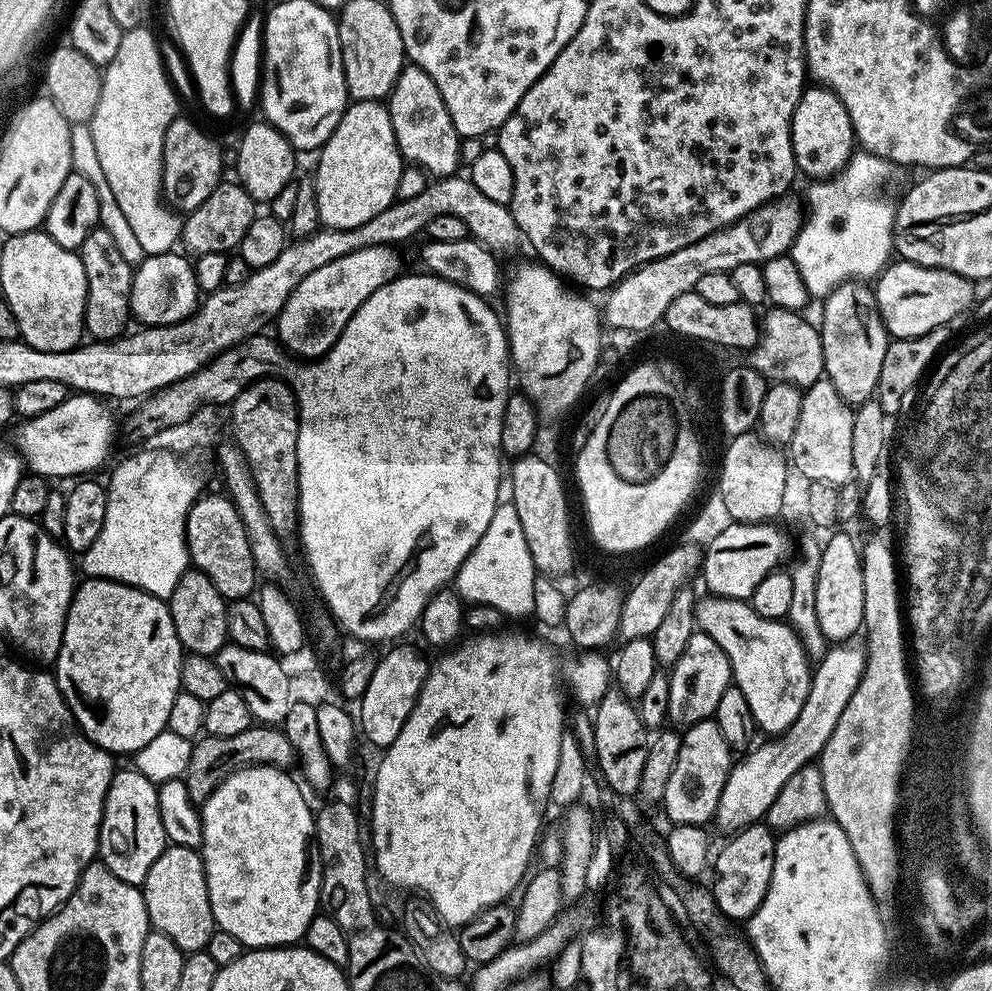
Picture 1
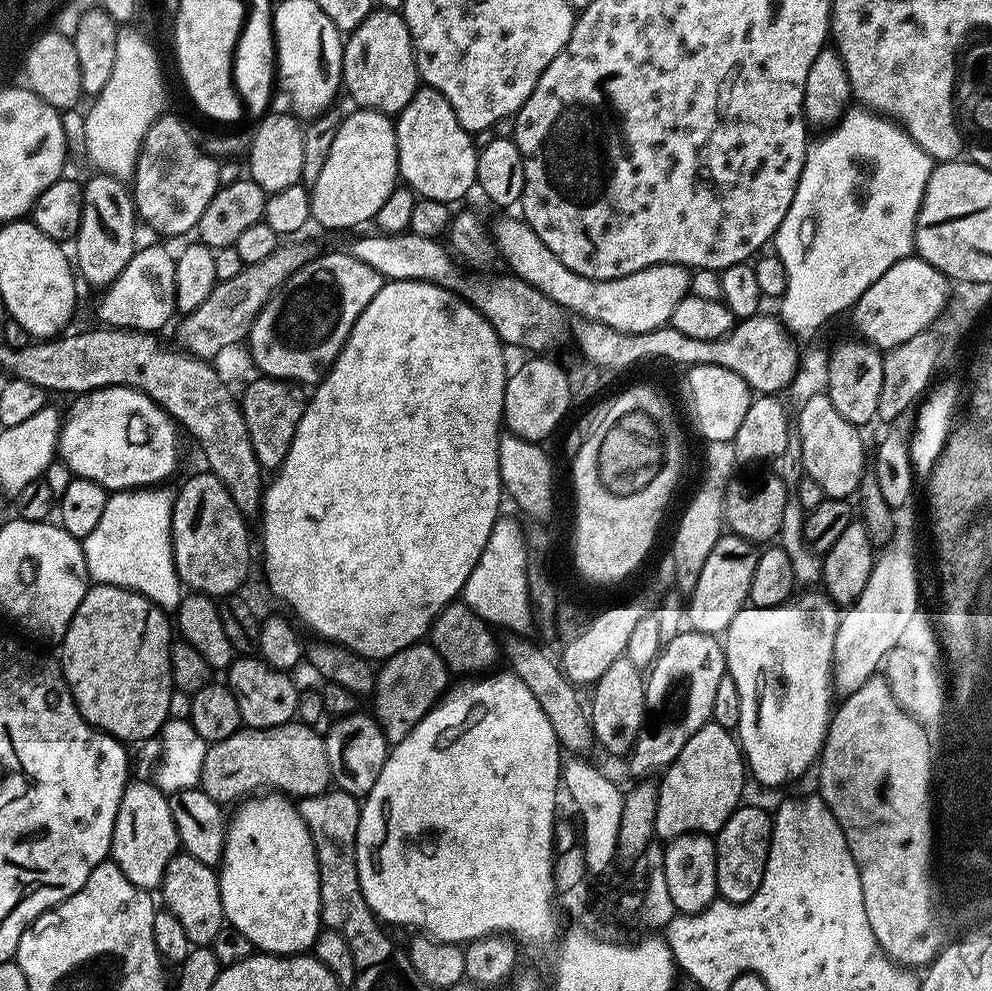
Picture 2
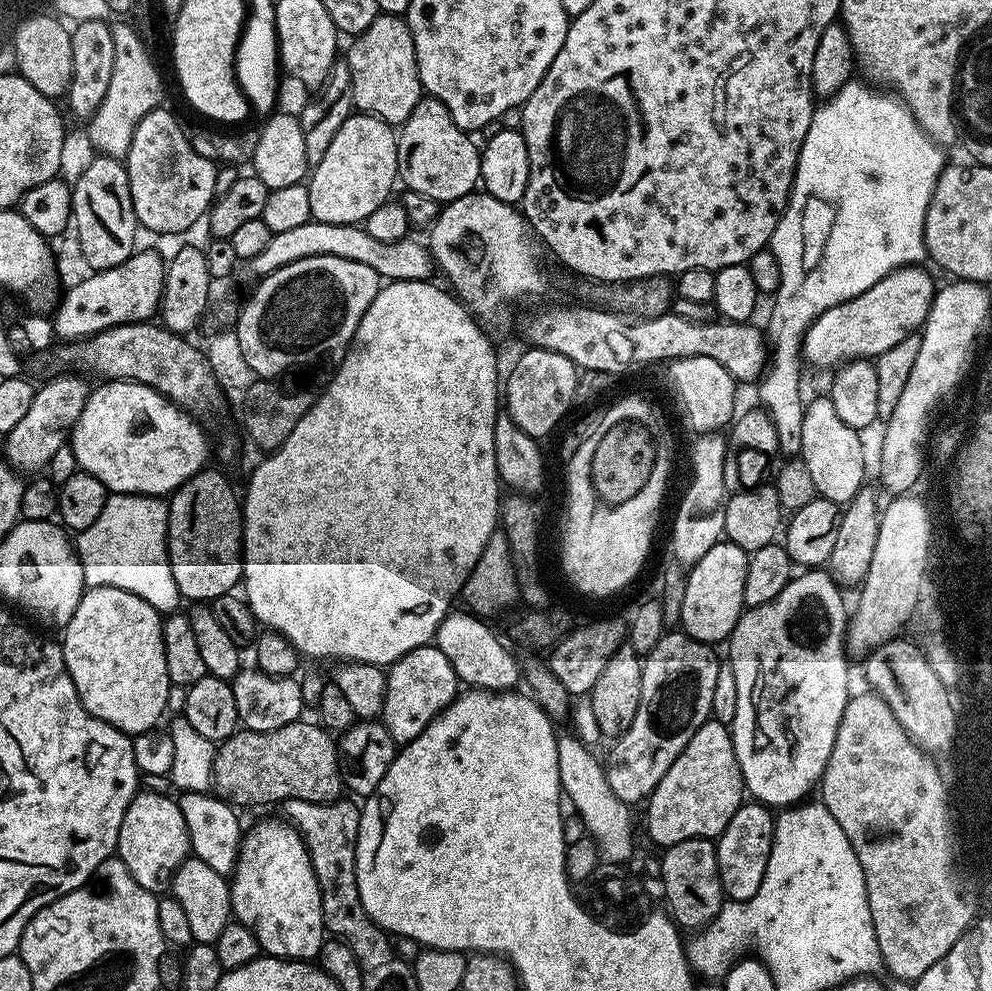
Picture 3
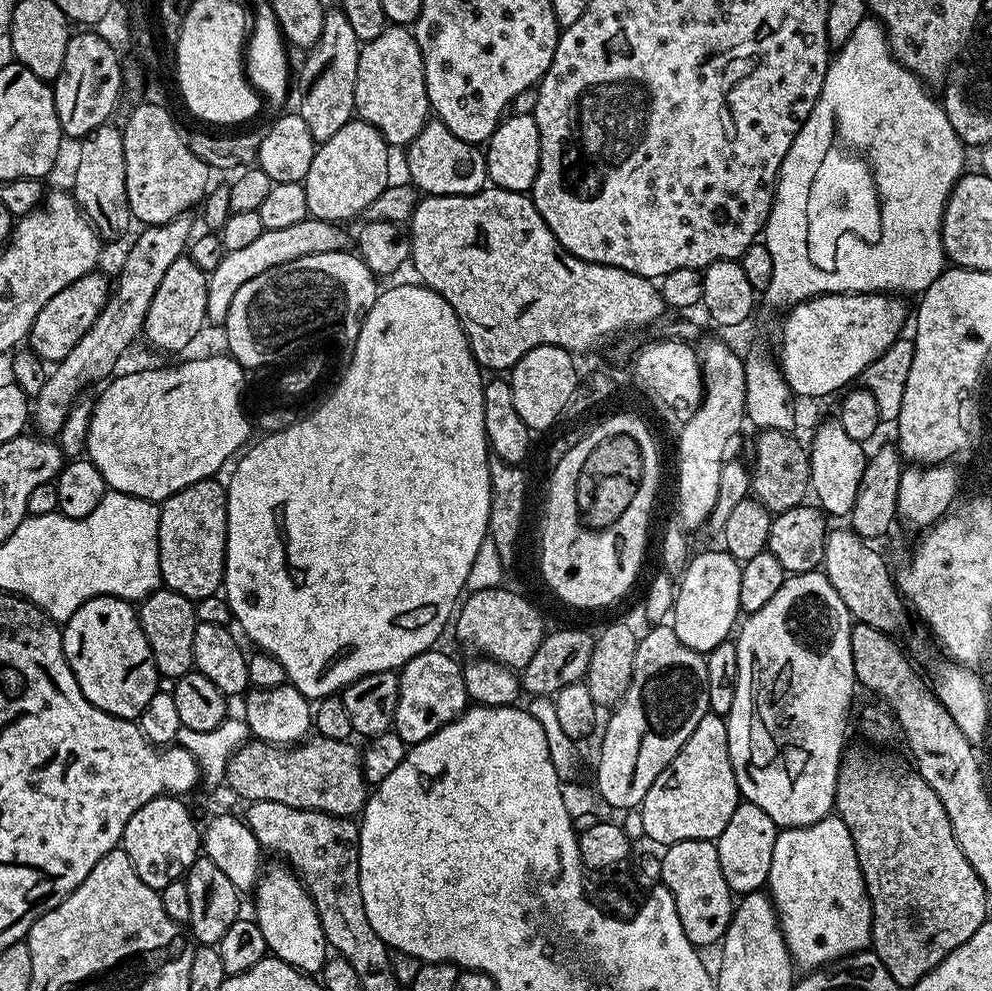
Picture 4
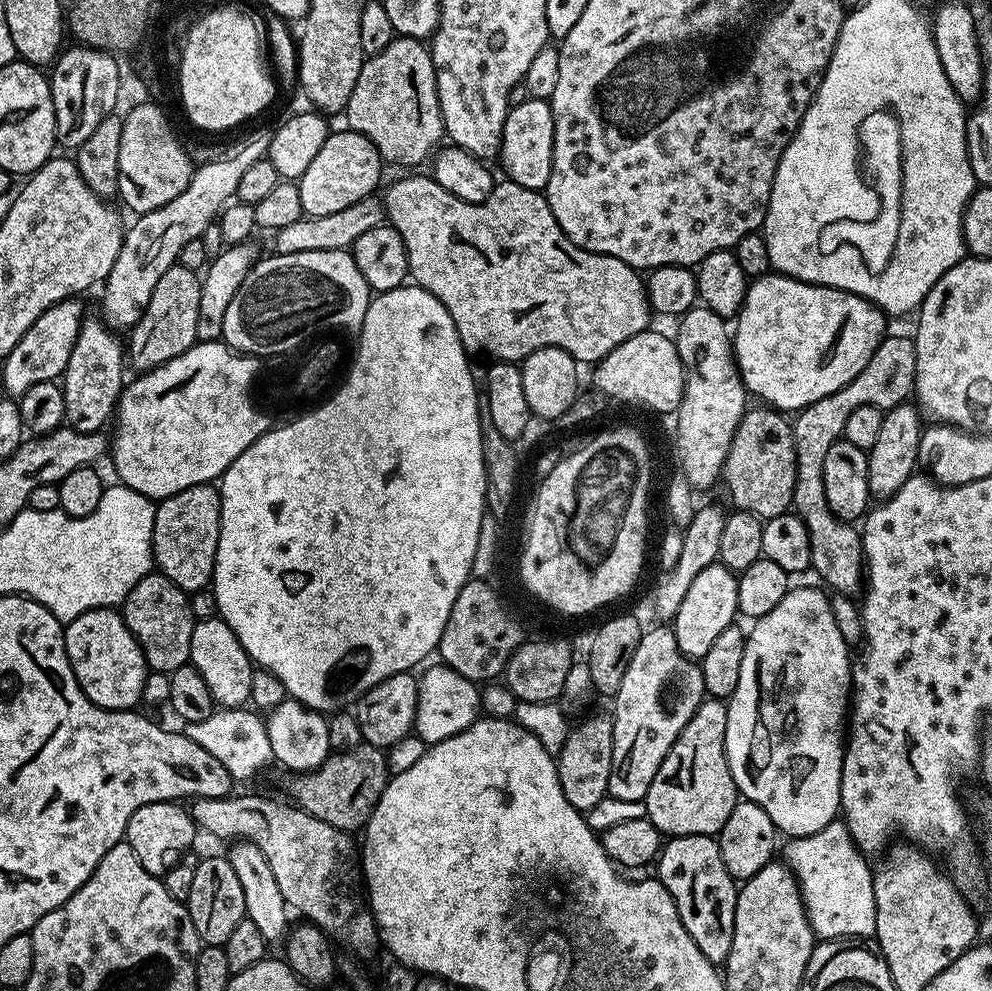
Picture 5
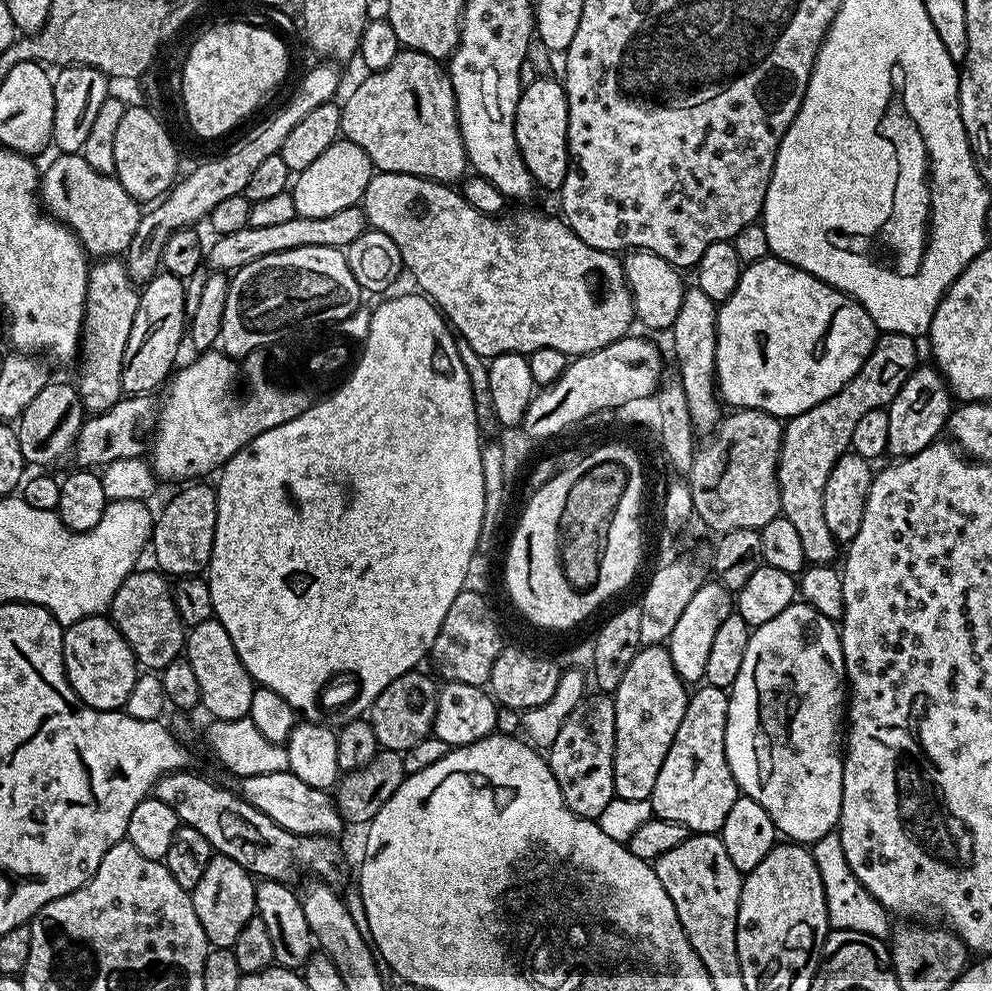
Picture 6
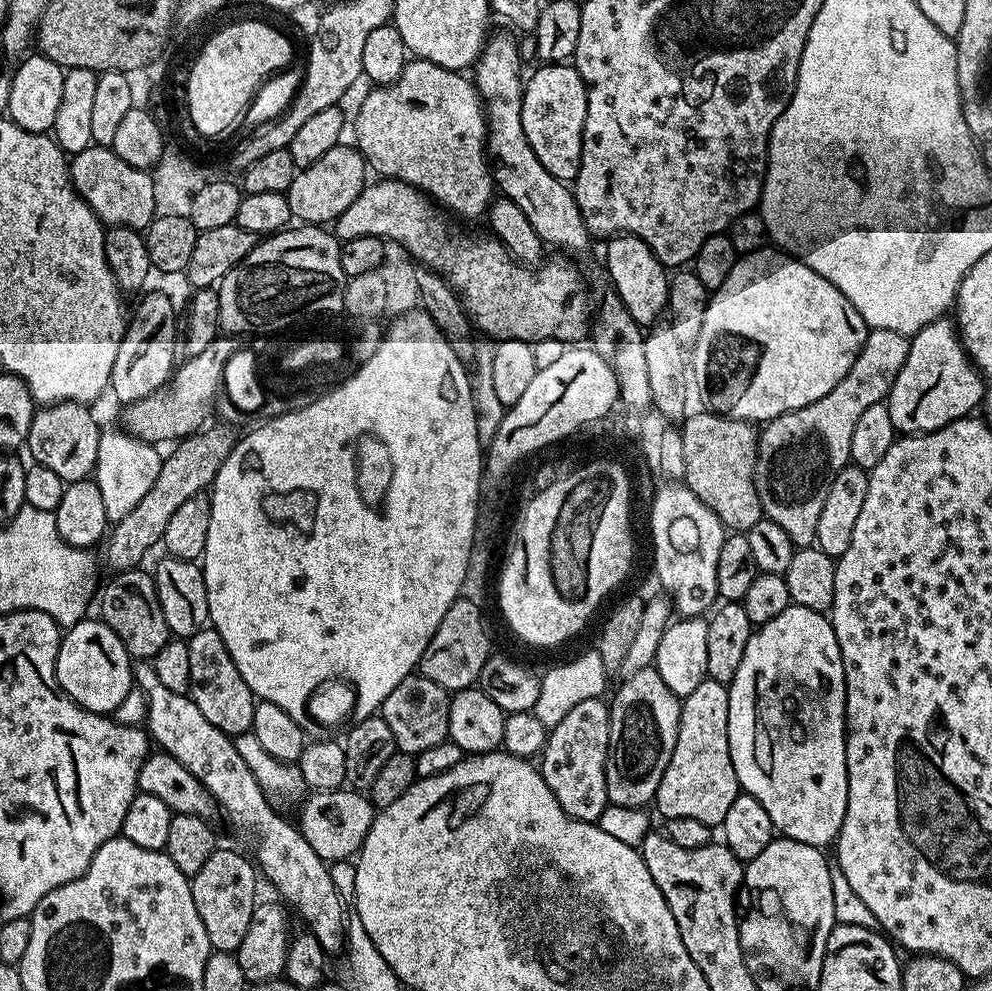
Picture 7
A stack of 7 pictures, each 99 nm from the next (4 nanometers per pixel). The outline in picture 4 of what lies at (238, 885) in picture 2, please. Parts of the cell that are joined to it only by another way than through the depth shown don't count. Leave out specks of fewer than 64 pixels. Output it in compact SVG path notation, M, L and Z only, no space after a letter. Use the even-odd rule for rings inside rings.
M280 864L274 865L273 868L265 867L260 879L256 881L254 889L256 925L262 930L271 955L285 960L290 966L302 972L319 973L330 955L328 939L324 937L322 930L322 922L299 876L292 871L291 867Z

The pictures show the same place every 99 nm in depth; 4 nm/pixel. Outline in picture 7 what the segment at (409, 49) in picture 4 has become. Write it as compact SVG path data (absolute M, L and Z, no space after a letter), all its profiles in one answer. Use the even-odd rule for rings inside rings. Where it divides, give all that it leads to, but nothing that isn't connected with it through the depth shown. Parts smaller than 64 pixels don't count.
M409 59L393 84L373 87L355 112L354 144L360 149L371 171L373 168L380 172L376 174L381 177L413 184L453 217L456 215L464 220L476 220L487 213L494 199L494 176L486 155L486 109L475 83L464 76L467 75L451 72L449 68L443 68L429 60Z

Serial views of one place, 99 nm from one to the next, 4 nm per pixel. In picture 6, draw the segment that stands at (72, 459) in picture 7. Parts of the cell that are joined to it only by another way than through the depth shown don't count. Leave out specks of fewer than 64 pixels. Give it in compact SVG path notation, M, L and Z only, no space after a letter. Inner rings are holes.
M49 381L30 405L24 408L16 426L24 460L29 465L54 463L75 445L83 421L84 409L77 387L71 383Z

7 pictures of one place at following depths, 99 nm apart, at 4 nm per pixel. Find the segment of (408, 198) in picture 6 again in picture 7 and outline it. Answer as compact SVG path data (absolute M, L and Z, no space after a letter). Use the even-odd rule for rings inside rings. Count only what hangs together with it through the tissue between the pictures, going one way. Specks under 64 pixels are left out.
M391 178L377 181L377 184L365 183L358 198L354 198L334 221L337 240L379 236L385 241L401 243L413 261L439 273L455 289L468 319L493 341L580 342L583 336L585 339L589 335L588 292L574 265L564 260L552 260L533 270L491 235L471 236L468 232L455 232L448 225L449 217L413 184Z

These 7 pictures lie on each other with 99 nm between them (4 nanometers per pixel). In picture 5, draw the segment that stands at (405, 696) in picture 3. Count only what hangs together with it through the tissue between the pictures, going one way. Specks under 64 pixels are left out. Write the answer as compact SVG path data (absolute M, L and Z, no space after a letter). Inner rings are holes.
M436 662L433 668L425 667L424 673L418 676L418 706L416 707L415 735L421 736L425 745L431 746L450 738L454 734L462 734L481 715L481 689L462 674L447 668L443 662Z

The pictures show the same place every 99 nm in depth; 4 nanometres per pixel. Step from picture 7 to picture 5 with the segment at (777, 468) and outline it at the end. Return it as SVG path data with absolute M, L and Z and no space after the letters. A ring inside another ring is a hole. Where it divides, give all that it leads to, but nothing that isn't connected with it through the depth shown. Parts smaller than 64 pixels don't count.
M885 335L883 342L874 350L870 362L846 386L842 386L834 394L814 402L808 408L801 408L792 424L792 451L794 453L794 479L792 482L791 507L796 515L802 518L806 530L810 534L811 571L817 572L832 587L833 593L855 594L861 591L866 580L864 563L864 542L859 531L856 532L851 523L839 520L830 510L830 502L826 502L826 486L822 486L822 465L826 462L826 450L831 441L843 437L846 418L858 410L858 406L869 404L881 410L887 410L905 403L913 395L916 386L916 341L911 335Z

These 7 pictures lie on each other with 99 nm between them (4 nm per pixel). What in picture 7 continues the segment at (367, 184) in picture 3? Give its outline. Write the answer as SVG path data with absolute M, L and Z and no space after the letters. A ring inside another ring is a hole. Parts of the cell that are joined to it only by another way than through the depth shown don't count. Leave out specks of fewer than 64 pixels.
M341 142L335 148L326 150L318 162L314 162L308 168L299 169L290 182L286 193L290 202L290 210L297 221L303 222L308 226L324 226L329 222L334 222L358 198L358 194L366 183L366 161L360 153L360 149L349 146ZM328 220L328 221L327 221Z

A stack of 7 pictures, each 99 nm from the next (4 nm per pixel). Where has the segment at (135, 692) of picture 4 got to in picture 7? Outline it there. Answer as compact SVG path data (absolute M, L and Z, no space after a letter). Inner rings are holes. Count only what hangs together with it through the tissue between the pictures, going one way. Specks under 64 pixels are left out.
M85 618L61 635L60 649L56 659L56 677L62 690L74 703L82 705L91 712L112 714L134 687L134 660L128 655L126 646L122 646L118 634L110 630L110 626L106 626L99 618Z

